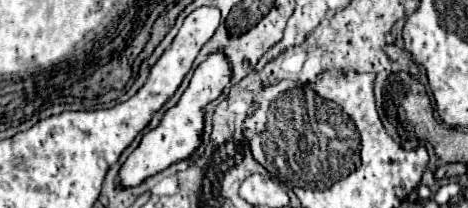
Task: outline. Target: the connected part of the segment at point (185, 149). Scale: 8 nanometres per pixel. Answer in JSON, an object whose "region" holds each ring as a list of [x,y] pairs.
{"region":[[[222,52],[210,54],[208,60],[194,70],[194,74],[190,78],[190,84],[188,84],[186,92],[180,96],[178,104],[172,106],[170,110],[166,110],[166,114],[160,120],[158,128],[144,134],[140,146],[130,154],[130,158],[120,168],[118,178],[120,178],[122,186],[136,186],[138,182],[144,182],[148,176],[168,168],[170,164],[192,156],[192,152],[200,144],[202,108],[222,94],[224,86],[228,84],[228,76],[230,76],[230,64],[228,64],[228,60],[226,60],[226,56]]]}

